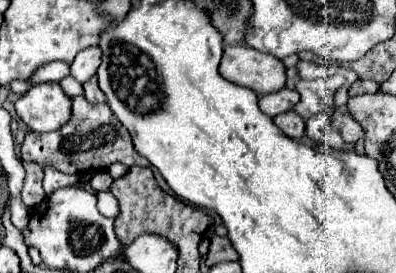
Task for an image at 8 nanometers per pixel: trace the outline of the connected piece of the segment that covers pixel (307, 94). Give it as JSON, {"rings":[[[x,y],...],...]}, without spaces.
{"rings":[[[327,78],[327,80],[299,80],[297,92],[301,94],[299,104],[293,108],[305,120],[317,112],[327,112],[329,116],[335,112],[333,96],[339,86],[345,84],[345,78]]]}

